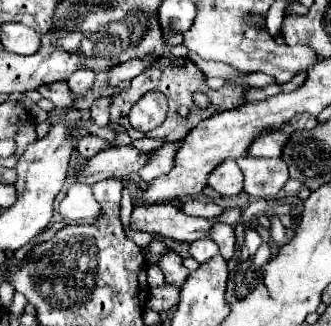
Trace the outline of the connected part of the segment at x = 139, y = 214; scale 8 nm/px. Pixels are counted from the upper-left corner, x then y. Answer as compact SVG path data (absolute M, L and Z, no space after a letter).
M166 203L166 205L134 207L128 227L132 231L148 231L162 239L176 239L176 241L192 243L196 239L206 237L208 229L216 221L236 227L240 219L242 219L242 213L238 209L226 209L224 215L218 219L202 219L202 217L186 215L178 207Z

